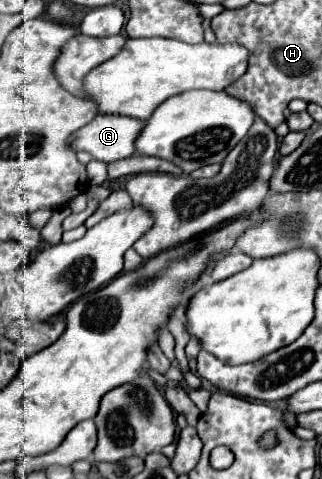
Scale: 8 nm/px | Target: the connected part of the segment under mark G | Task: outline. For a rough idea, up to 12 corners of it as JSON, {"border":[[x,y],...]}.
{"border":[[98,113],[70,137],[112,163],[136,155],[144,121]]}

